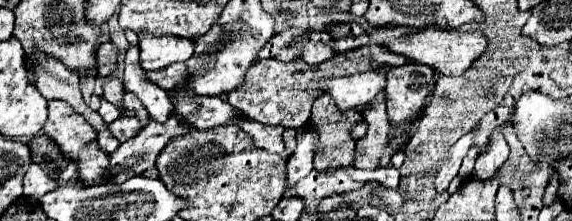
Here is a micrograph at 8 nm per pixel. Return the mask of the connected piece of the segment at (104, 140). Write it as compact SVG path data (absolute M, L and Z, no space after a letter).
M107 129L99 133L97 143L99 143L99 149L101 149L101 151L107 151L107 153L113 153L113 151L119 147L117 139L115 139L115 137L113 137L113 135L111 135Z

